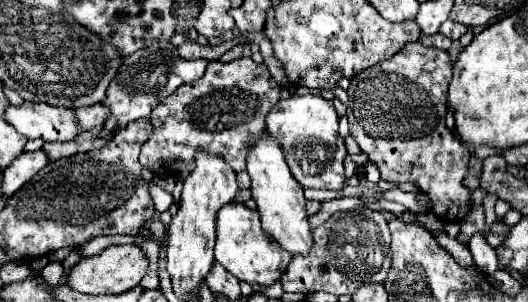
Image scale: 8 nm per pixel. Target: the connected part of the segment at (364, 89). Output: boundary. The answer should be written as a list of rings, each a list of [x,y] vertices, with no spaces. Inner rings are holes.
[[[407,43],[407,49],[393,55],[393,59],[357,73],[347,89],[349,131],[361,151],[377,163],[381,179],[415,183],[429,195],[433,211],[447,223],[465,219],[471,205],[471,191],[463,185],[469,151],[445,127],[451,67],[447,51]]]

